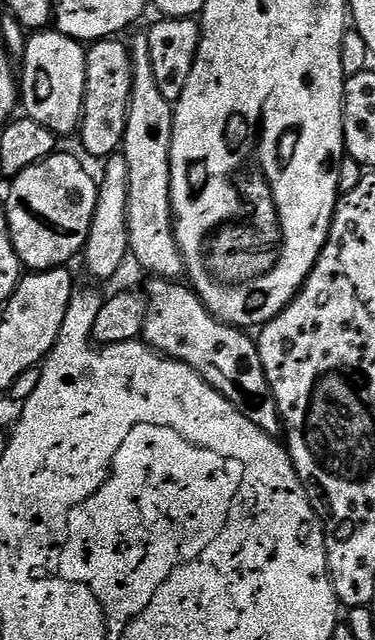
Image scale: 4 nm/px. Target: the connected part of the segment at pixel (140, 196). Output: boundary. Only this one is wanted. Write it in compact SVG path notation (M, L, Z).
M140 34L136 41L131 41L130 51L132 53L132 93L130 94L130 106L128 107L128 121L126 122L126 130L124 131L124 142L122 145L122 154L126 158L126 170L128 171L128 193L126 194L126 226L128 227L128 250L131 259L137 260L146 271L152 272L153 277L179 281L185 275L184 259L178 250L178 242L176 236L172 232L172 203L170 202L170 146L172 145L172 135L174 134L174 111L173 101L162 98L162 94L158 91L158 82L154 79L154 66L150 66L150 50L148 49L147 35Z

